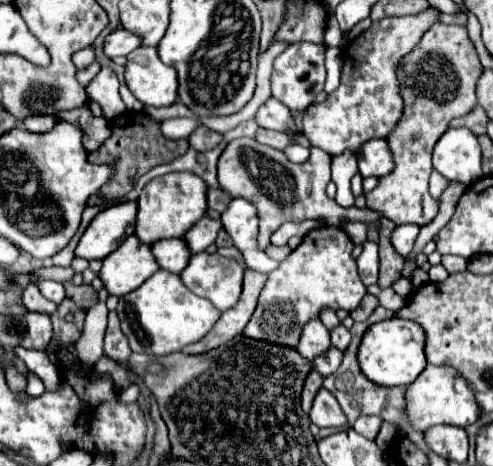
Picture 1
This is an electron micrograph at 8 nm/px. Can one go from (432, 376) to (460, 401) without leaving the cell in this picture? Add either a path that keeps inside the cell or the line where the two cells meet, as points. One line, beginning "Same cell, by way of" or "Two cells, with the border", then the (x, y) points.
Same cell, by way of (457, 399)

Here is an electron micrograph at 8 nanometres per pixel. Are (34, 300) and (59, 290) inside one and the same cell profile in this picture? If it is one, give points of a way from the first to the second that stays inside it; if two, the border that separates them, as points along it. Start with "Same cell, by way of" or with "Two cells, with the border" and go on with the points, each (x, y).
Two cells, with the border (38, 284), (39, 291), (43, 294), (43, 297), (46, 297), (49, 301), (54, 301), (58, 304)

